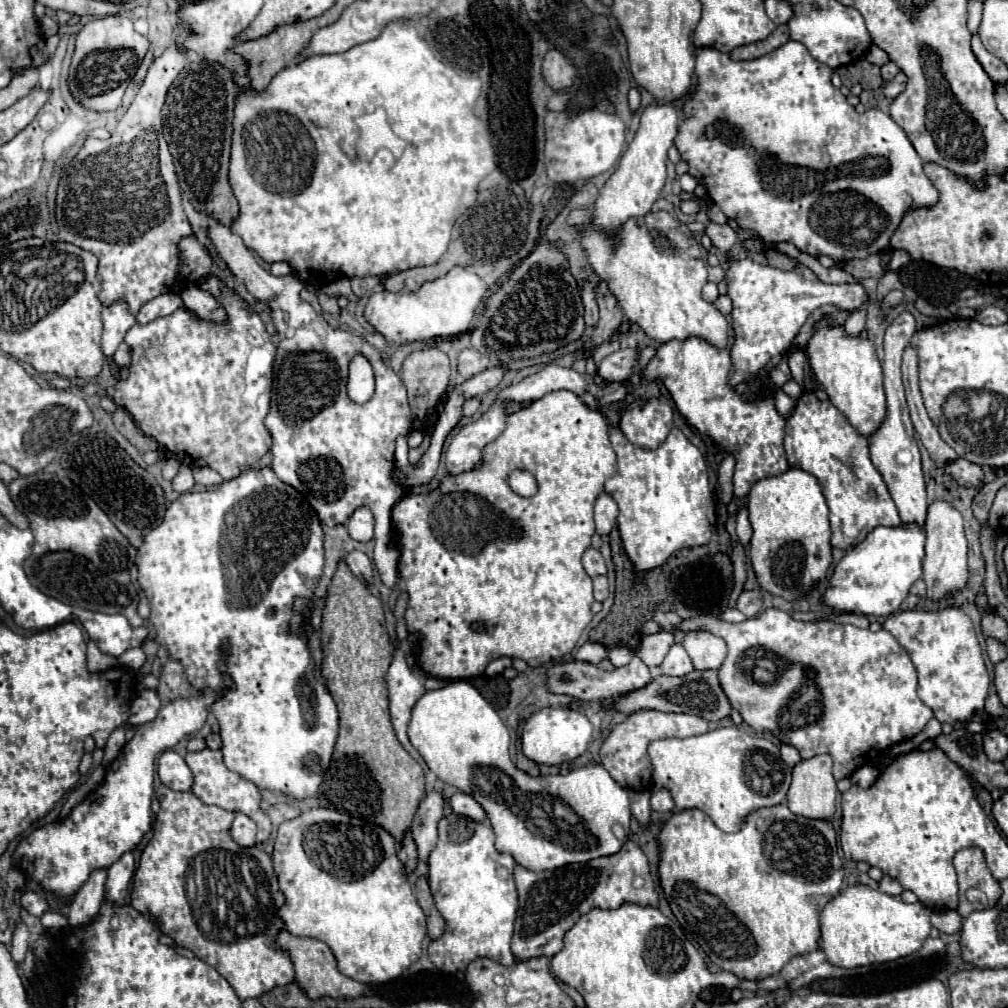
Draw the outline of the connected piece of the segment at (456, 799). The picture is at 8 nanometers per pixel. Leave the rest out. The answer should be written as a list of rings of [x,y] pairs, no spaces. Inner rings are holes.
[[[457,793],[457,795],[453,795],[453,797],[451,797],[451,807],[453,807],[453,811],[455,811],[457,815],[465,815],[465,817],[469,817],[469,819],[473,819],[473,821],[483,823],[483,821],[487,819],[483,807],[481,807],[471,795],[467,795],[467,793]]]

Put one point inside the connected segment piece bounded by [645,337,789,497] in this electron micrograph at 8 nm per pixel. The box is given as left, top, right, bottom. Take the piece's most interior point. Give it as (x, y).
(695, 372)

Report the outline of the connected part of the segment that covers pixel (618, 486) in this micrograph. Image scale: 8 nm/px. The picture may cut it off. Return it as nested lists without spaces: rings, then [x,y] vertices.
[[[619,427],[609,429],[609,439],[615,449],[617,473],[605,481],[605,491],[609,489],[619,505],[617,527],[635,573],[645,575],[661,567],[679,549],[705,545],[713,535],[717,515],[701,451],[677,427],[657,449],[633,445]]]

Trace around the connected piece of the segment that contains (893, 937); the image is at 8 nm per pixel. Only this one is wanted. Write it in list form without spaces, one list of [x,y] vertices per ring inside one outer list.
[[[851,885],[821,911],[819,949],[837,967],[859,967],[895,961],[915,953],[931,931],[931,911],[923,903],[909,905],[867,885]]]

